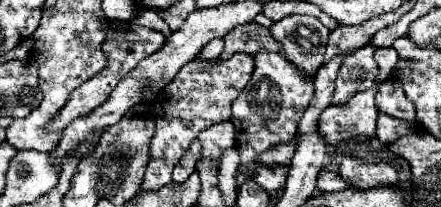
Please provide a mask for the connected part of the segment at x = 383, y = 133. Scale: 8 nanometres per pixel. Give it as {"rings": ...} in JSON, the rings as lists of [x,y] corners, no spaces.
{"rings":[[[379,113],[379,119],[377,119],[377,139],[381,143],[393,143],[397,137],[403,137],[407,133],[413,133],[417,127],[413,127],[411,123],[407,121],[401,121],[401,119],[393,119],[389,115],[383,115]]]}

